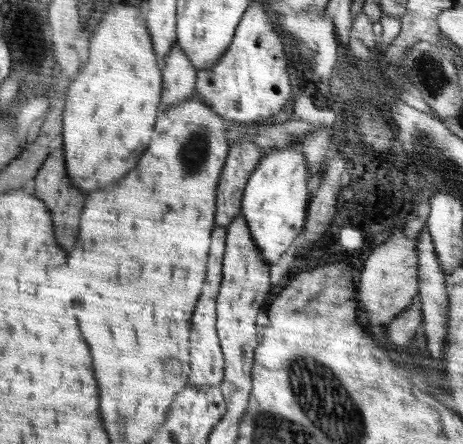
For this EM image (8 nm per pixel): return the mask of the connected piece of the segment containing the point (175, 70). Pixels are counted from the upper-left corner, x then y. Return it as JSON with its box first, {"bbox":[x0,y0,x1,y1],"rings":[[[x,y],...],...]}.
{"bbox":[162,41,198,106],"rings":[[[175,41],[170,54],[163,62],[164,88],[162,103],[164,106],[176,106],[189,100],[197,90],[198,71],[192,66],[191,59]]]}

